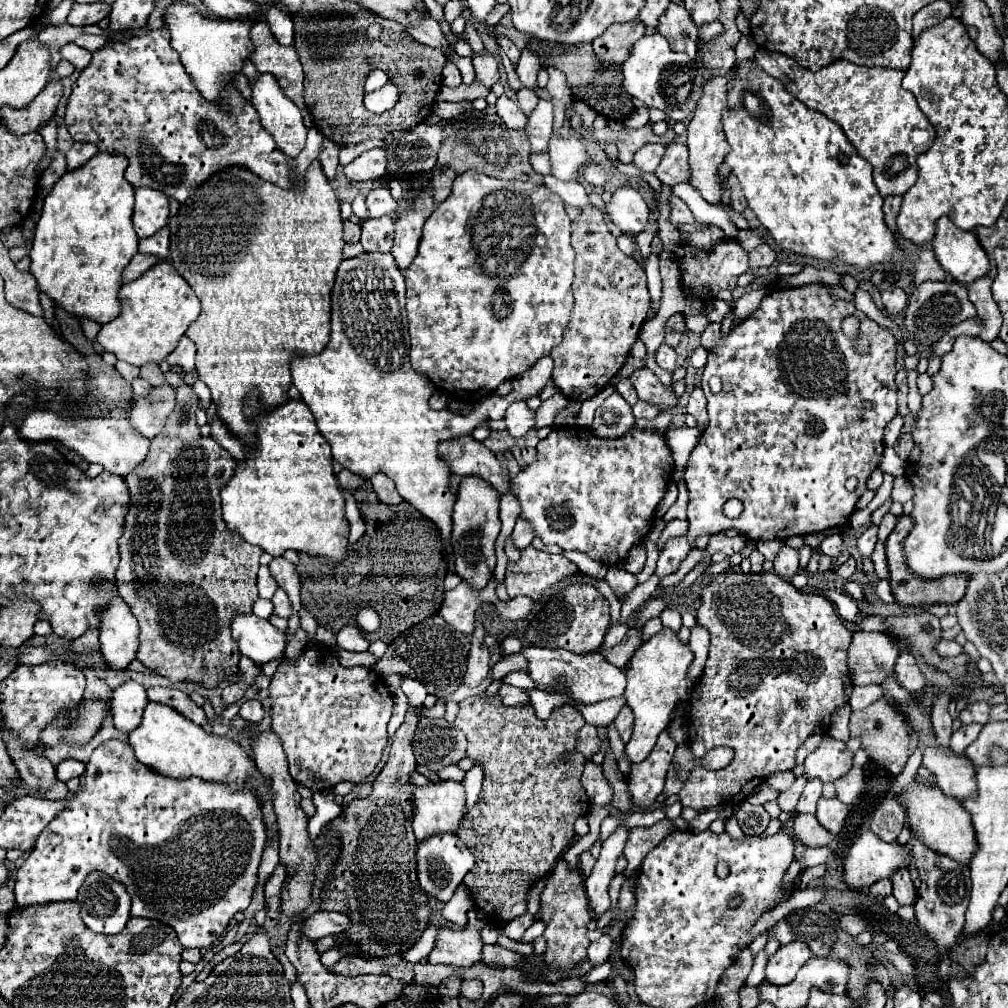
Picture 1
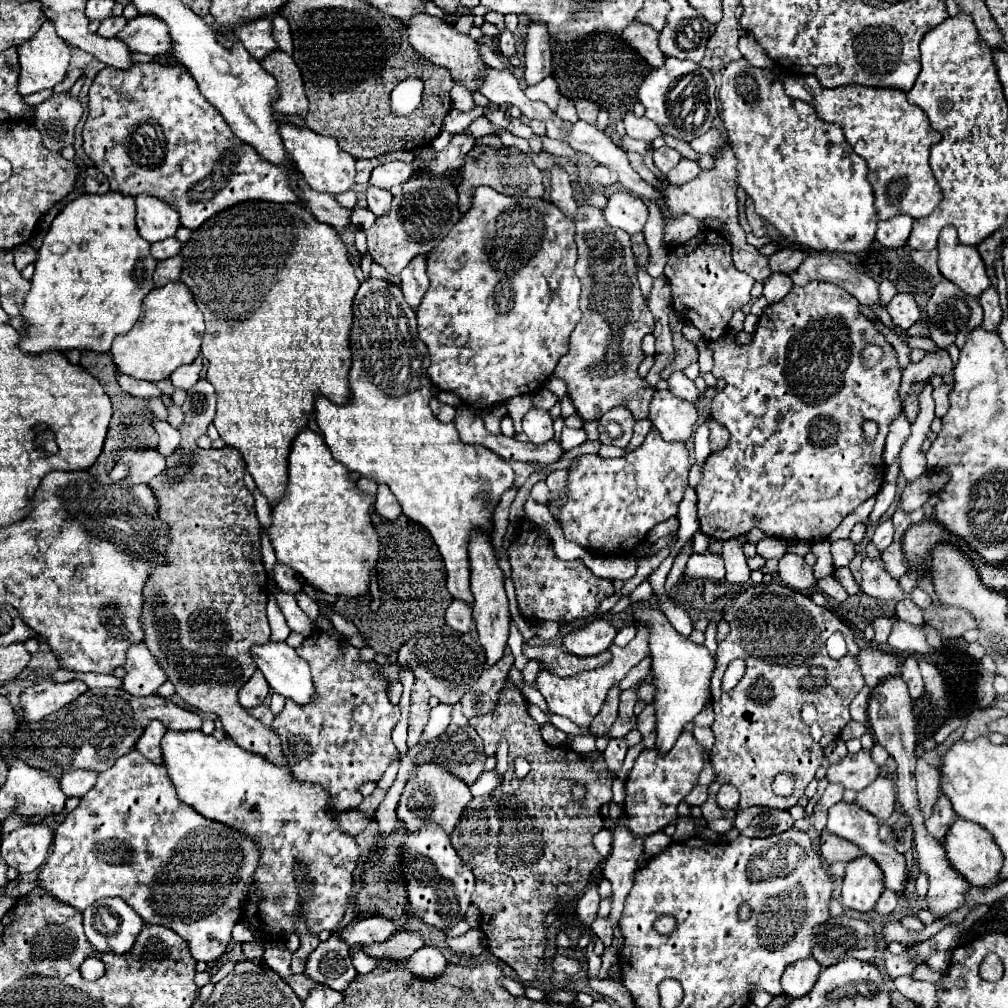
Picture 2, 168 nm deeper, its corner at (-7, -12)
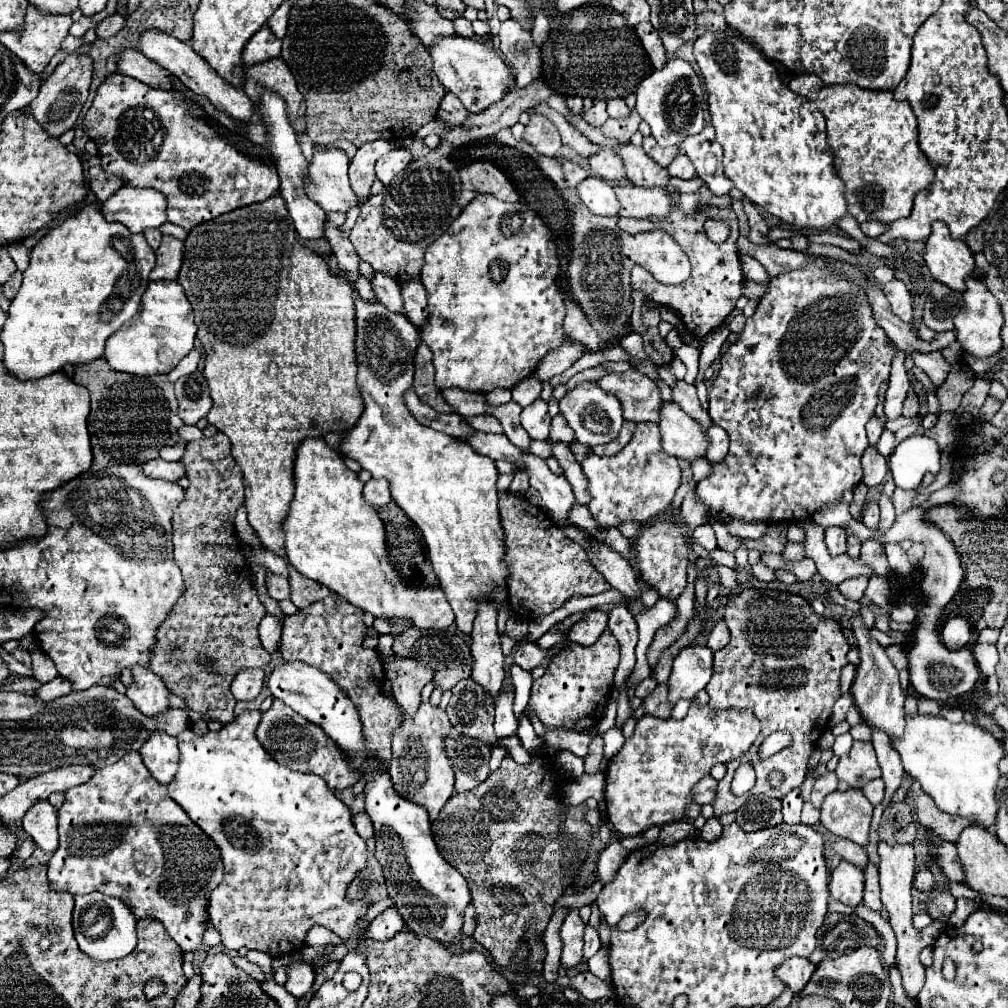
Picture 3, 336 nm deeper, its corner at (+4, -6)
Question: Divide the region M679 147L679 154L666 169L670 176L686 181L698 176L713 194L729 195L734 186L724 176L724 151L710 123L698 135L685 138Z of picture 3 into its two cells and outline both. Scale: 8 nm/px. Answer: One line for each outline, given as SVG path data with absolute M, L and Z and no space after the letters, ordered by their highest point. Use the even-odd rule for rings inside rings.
M706 123L698 135L685 138L679 147L693 163L696 176L712 189L713 194L729 195L734 186L724 176L724 151L717 142L715 129L710 123Z
M680 151L672 161L673 162L671 162L666 169L670 176L676 176L677 178L681 178L686 181L691 180L691 178L693 179L693 177L696 176L693 163L683 151Z

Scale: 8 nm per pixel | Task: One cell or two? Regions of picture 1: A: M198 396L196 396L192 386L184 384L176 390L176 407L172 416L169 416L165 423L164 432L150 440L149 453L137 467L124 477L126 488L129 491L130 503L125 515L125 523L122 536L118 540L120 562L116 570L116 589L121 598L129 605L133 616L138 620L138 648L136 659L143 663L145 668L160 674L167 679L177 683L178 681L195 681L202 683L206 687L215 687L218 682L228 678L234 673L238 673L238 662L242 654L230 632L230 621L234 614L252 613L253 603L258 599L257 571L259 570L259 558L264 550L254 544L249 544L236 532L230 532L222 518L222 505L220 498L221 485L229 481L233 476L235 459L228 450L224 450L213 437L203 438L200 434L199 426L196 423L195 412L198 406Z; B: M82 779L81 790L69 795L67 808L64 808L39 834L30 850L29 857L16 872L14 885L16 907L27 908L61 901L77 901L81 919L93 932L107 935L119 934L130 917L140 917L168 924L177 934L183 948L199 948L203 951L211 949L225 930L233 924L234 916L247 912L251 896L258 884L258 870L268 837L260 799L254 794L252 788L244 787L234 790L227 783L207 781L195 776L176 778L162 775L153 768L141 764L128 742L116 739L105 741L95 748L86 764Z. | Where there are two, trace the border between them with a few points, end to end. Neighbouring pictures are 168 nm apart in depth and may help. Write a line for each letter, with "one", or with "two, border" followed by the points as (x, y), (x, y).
A: one
B: two, border (76, 900), (84, 878), (91, 871), (105, 871), (124, 886), (130, 900), (130, 916)

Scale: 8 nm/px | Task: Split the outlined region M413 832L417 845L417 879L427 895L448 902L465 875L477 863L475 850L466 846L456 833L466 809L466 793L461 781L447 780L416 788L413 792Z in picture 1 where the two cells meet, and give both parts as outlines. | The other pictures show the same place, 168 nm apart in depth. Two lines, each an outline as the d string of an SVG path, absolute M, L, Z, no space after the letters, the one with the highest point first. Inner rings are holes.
M447 780L416 788L413 792L413 832L418 843L432 839L438 833L456 833L466 809L466 793L461 781Z
M438 833L432 836L432 839L417 845L417 879L423 891L427 895L438 898L441 902L448 902L455 889L460 887L465 875L470 873L471 869L477 863L475 850L466 846L457 833Z

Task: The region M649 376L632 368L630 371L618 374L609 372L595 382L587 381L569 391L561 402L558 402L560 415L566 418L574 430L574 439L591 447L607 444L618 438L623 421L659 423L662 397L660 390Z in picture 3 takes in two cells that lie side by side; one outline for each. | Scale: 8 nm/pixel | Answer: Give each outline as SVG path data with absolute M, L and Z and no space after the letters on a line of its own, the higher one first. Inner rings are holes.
M632 368L630 371L618 374L609 372L594 384L608 394L613 394L623 409L624 421L659 423L662 397L660 390L649 376Z
M592 381L579 384L569 391L561 402L558 402L560 415L566 418L569 426L574 430L574 439L579 443L591 447L607 444L618 438L623 424L623 409L619 399L613 394L608 394Z

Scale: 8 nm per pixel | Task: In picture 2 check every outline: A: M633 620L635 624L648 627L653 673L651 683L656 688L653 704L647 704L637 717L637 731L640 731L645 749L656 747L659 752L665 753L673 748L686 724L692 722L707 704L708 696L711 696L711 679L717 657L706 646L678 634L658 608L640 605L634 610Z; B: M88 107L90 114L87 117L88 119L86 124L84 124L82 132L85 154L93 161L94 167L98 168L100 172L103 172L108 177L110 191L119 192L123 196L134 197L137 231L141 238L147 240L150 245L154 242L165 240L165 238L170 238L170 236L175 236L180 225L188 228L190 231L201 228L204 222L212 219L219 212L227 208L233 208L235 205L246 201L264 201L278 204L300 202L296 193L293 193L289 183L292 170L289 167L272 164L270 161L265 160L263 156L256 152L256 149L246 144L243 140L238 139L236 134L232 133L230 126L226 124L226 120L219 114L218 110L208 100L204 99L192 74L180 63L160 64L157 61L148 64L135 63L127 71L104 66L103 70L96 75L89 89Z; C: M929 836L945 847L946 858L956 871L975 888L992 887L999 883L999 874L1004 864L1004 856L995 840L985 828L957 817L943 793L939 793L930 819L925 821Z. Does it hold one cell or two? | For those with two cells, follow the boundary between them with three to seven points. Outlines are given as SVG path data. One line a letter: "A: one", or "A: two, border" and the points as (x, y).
A: two, border (653, 704), (656, 719), (655, 746)
B: two, border (134, 197), (139, 193), (145, 193), (165, 200), (178, 214), (181, 224)
C: two, border (957, 817), (947, 829), (943, 845)

